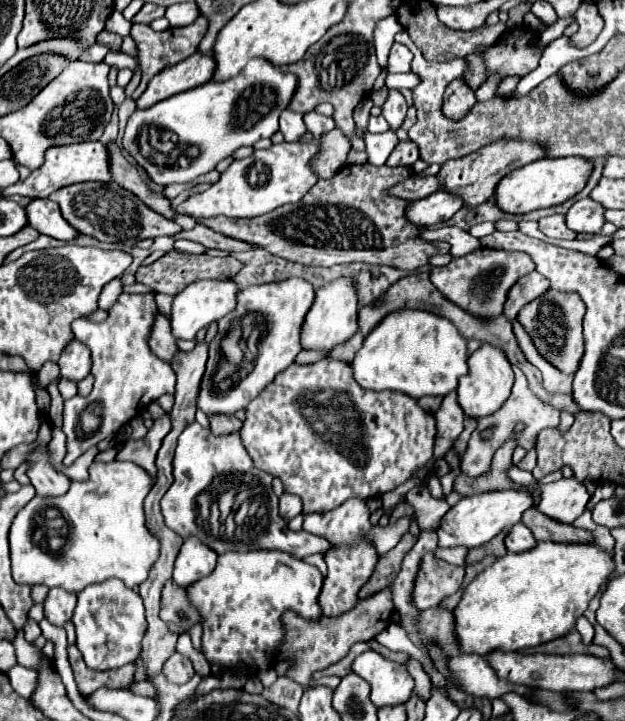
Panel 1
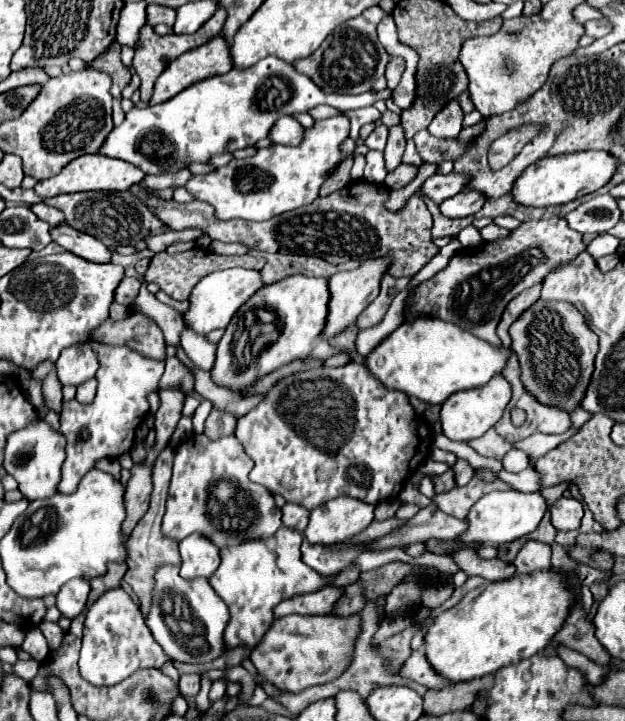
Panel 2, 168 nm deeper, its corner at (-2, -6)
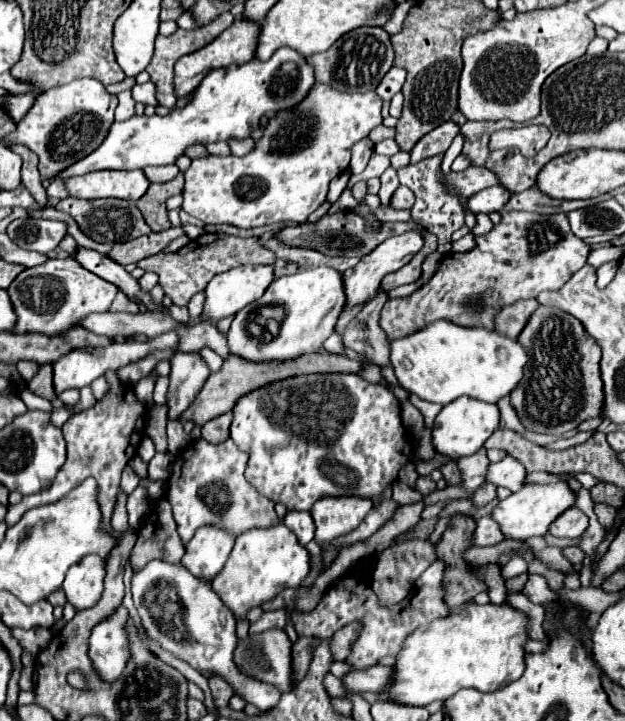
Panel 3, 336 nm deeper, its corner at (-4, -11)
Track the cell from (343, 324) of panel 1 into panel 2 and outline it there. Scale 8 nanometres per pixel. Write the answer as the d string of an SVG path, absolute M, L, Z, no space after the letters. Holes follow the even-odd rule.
M374 258L374 260L364 260L360 268L350 270L350 272L338 272L328 280L328 290L330 290L330 302L328 302L328 322L324 326L324 334L320 338L328 340L340 332L344 332L348 326L356 322L360 312L378 296L380 290L380 278L388 268L388 258Z

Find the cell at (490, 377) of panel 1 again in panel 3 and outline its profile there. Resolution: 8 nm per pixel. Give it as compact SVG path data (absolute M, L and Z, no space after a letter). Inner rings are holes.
M470 397L456 399L454 403L444 405L442 411L434 419L434 427L432 427L434 451L452 461L466 457L466 455L474 455L486 443L486 439L494 433L498 423L500 423L500 415L498 415L496 405L482 403L482 401L470 399Z

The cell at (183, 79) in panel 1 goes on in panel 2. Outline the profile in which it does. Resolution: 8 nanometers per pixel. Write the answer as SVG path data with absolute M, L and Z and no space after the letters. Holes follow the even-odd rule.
M218 34L216 38L212 38L208 44L200 46L200 48L194 48L190 52L184 52L182 56L178 56L172 66L168 66L160 78L156 80L156 86L154 86L154 94L150 98L150 106L154 104L160 104L160 102L166 102L170 100L172 96L176 96L178 92L182 92L184 88L204 80L204 78L212 78L212 76L218 76L218 74L224 74L232 70L232 58L230 58L230 44Z

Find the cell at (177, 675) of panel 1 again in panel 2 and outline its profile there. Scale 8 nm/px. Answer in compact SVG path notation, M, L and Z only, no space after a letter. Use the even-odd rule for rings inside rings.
M182 674L180 682L178 682L178 688L180 688L180 694L188 702L192 702L192 698L196 696L196 692L200 688L200 676L198 674Z

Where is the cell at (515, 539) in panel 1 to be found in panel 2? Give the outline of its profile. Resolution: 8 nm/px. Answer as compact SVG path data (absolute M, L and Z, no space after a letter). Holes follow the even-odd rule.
M528 540L522 546L522 550L518 552L514 566L522 574L550 568L550 546L544 542L538 542L538 540Z

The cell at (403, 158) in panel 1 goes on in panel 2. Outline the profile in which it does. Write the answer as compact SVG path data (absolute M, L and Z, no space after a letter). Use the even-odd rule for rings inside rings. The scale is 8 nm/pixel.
M400 164L400 166L396 166L396 170L392 170L392 174L388 174L386 176L386 180L384 180L384 184L388 186L388 188L392 188L392 190L400 190L400 188L404 188L414 176L416 176L416 166L408 166L408 164Z

